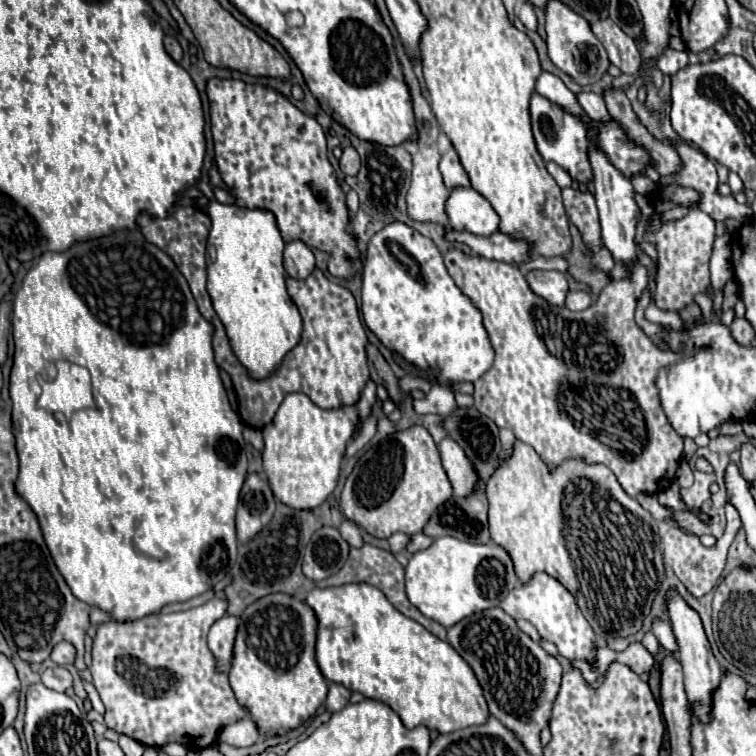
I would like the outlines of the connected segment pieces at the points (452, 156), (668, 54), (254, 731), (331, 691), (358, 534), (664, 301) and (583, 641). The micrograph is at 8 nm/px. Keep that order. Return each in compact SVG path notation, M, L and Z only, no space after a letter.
M450 149L442 161L440 161L440 171L442 171L442 177L444 177L444 183L446 187L452 191L456 187L470 187L470 179L468 179L468 173L464 171L460 159L458 159L458 153L454 149Z
M666 49L664 55L658 59L658 69L660 69L664 75L676 73L676 69L682 69L682 67L688 65L688 55L690 55L688 49L682 49L682 51Z
M242 719L234 725L228 725L220 731L218 735L218 741L224 741L228 745L234 745L234 747L250 747L254 745L256 741L260 739L260 733L258 733L258 727L256 727L256 721L254 719Z
M330 683L328 685L328 697L326 697L324 707L326 707L328 713L334 713L334 711L340 711L348 703L348 699L350 699L350 691L344 685Z
M344 519L338 529L340 529L340 535L342 535L352 547L360 547L360 545L364 543L364 541L362 541L362 531L360 531L360 527L358 527L354 521Z
M700 209L690 211L680 221L664 223L658 233L648 233L646 239L658 249L658 271L656 271L656 293L654 303L662 311L680 311L694 301L698 293L708 293L710 271L708 261L714 245L714 219Z
M534 573L526 585L514 587L508 597L500 603L500 607L514 619L530 621L542 639L554 643L558 647L558 655L564 659L580 659L588 661L590 665L596 663L596 633L582 615L580 607L576 605L574 595L552 575L548 573Z

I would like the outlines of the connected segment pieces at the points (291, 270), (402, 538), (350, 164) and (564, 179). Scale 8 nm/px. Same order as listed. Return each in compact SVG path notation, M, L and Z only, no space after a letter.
M290 241L286 243L284 249L284 269L290 277L294 279L306 279L312 269L316 267L314 263L314 253L304 241Z
M394 533L388 537L388 543L390 543L390 551L392 553L398 553L404 549L404 545L408 543L408 535L406 533Z
M344 147L342 157L340 157L340 169L344 175L356 175L360 169L360 157L356 153L356 149L352 147Z
M546 163L546 169L548 169L548 173L556 179L556 183L560 185L560 187L568 187L568 185L572 185L572 179L570 179L570 175L568 175L568 171L566 169L562 169L560 165L556 165L556 163Z

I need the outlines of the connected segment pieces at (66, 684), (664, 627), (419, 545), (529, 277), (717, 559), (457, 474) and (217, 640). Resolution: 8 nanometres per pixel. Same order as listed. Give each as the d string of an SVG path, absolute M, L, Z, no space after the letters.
M48 667L42 673L42 683L54 691L68 691L72 687L72 675L62 667Z
M652 619L652 633L656 635L656 639L660 641L660 645L662 645L666 651L676 653L676 639L672 637L672 629L670 629L668 621Z
M416 533L416 535L410 537L410 543L406 545L406 551L416 553L416 551L420 551L420 549L426 549L432 541L434 541L434 539L428 537L428 535L424 535L424 533Z
M532 269L524 273L530 289L546 299L550 305L564 305L564 297L568 293L568 281L560 271L540 271Z
M726 505L726 517L728 517L728 527L726 533L720 541L716 541L716 545L712 547L698 547L698 535L694 533L684 533L678 527L670 527L664 535L664 563L670 565L674 569L674 573L678 575L678 579L688 587L688 591L696 597L706 595L710 589L714 589L718 577L724 571L726 565L726 551L728 545L734 541L736 531L740 529L740 515L736 513L736 509L732 509L732 505Z
M450 437L442 439L438 449L440 449L442 465L448 473L448 479L452 483L452 487L454 487L454 495L456 497L472 495L474 489L478 487L478 475L474 471L474 465L468 461L466 453Z
M224 615L210 627L208 633L208 647L218 659L218 671L230 669L232 659L232 645L238 629L238 619L234 615Z

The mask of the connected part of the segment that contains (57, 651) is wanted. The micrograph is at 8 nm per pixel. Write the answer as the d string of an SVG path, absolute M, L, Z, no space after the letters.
M62 641L62 643L58 643L58 645L52 649L50 659L52 659L56 665L68 665L68 663L74 663L74 659L76 659L76 649L74 649L72 643Z

